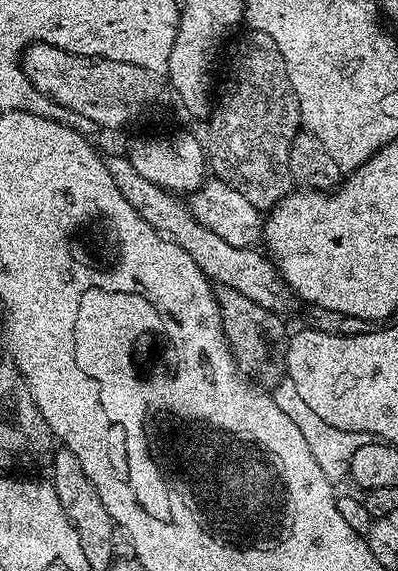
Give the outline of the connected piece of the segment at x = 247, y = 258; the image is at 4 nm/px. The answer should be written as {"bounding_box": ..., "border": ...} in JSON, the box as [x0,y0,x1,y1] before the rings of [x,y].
{"bounding_box":[107,157,299,316],"border":[[[110,157],[107,165],[111,172],[111,180],[115,180],[115,188],[119,188],[123,196],[127,196],[127,204],[131,204],[131,208],[135,208],[135,212],[139,212],[139,216],[143,216],[143,220],[147,220],[147,224],[155,228],[155,232],[179,244],[179,248],[183,248],[183,252],[187,252],[187,256],[195,260],[195,264],[210,283],[235,288],[235,292],[255,300],[259,308],[267,308],[282,316],[289,316],[289,313],[299,306],[297,295],[281,279],[276,266],[260,249],[235,248],[235,244],[227,244],[227,240],[215,236],[211,228],[203,228],[203,224],[199,224],[199,220],[195,220],[195,216],[189,211],[188,205],[182,199],[181,202],[177,199],[180,197],[176,193],[164,190],[161,186],[151,184],[151,180],[139,176],[139,172],[131,168],[128,157],[113,159]]]}

